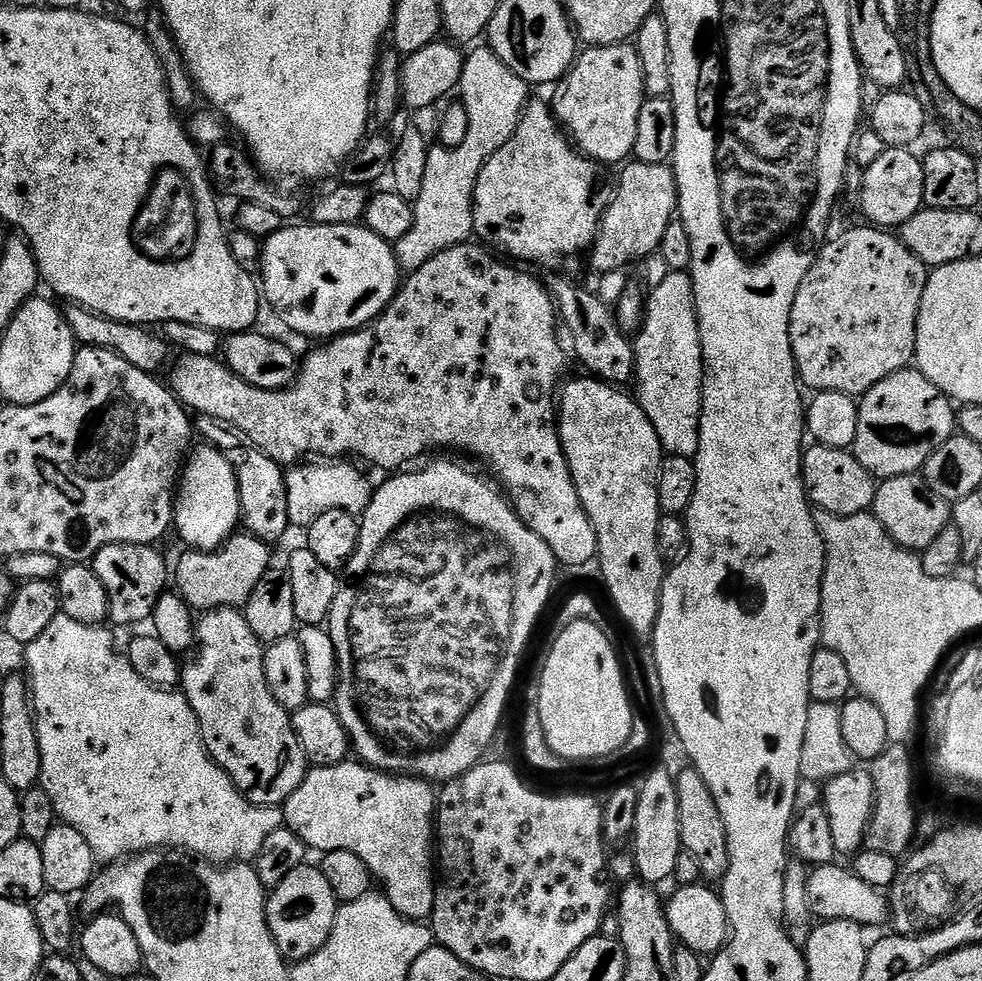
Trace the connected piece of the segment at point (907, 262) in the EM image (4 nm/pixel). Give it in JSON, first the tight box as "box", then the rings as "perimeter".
{"box":[788,226,930,398],"perimeter":[[[875,226],[863,227],[852,228],[849,232],[842,233],[837,240],[829,239],[817,252],[816,261],[812,264],[810,274],[806,274],[802,286],[798,286],[798,294],[794,298],[794,306],[790,310],[788,333],[792,343],[792,353],[796,359],[796,370],[805,389],[812,388],[811,390],[816,392],[841,392],[847,396],[859,398],[874,386],[878,386],[878,382],[882,382],[882,378],[890,378],[890,374],[909,367],[916,355],[916,323],[930,269],[918,258],[914,258],[914,254],[910,254],[908,247],[900,241],[899,235]]]}

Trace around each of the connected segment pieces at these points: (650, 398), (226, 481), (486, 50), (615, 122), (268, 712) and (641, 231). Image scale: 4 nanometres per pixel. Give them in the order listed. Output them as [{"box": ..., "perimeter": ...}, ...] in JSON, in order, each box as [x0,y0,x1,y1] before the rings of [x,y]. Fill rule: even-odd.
[{"box":[634,270,704,460],"perimeter":[[[668,270],[664,274],[665,276],[653,286],[652,293],[646,296],[644,319],[634,336],[634,380],[635,383],[640,383],[639,406],[646,418],[650,418],[650,426],[654,426],[654,434],[658,434],[661,449],[667,455],[692,460],[700,449],[700,415],[704,397],[704,351],[696,317],[696,295],[691,275],[687,271]]]},{"box":[173,444,241,552],"perimeter":[[[209,444],[195,447],[187,457],[173,503],[175,531],[195,551],[213,552],[235,533],[240,524],[241,502],[235,465],[219,448]]]},{"box":[394,46,530,273],"perimeter":[[[487,46],[473,47],[465,55],[464,69],[460,79],[459,95],[466,110],[468,125],[466,139],[462,146],[441,148],[432,146],[426,158],[426,174],[423,175],[422,192],[413,207],[413,226],[404,238],[394,244],[396,261],[401,273],[417,272],[430,258],[434,258],[442,250],[450,250],[450,246],[467,244],[473,239],[474,226],[474,190],[478,182],[478,174],[482,166],[518,130],[518,122],[522,118],[525,106],[530,102],[530,85],[494,50]]]},{"box":[550,42,646,166],"perimeter":[[[625,42],[610,46],[588,46],[577,55],[572,69],[555,85],[550,107],[560,127],[570,137],[576,151],[584,153],[601,166],[620,166],[632,156],[634,138],[638,138],[638,110],[642,110],[646,99],[642,78],[642,58],[638,58],[635,43]]]},{"box":[182,608,310,805],"perimeter":[[[215,608],[199,617],[195,647],[198,651],[191,657],[193,660],[182,668],[182,691],[198,718],[204,749],[251,804],[283,805],[303,783],[310,765],[304,757],[302,746],[298,746],[291,715],[278,706],[278,702],[274,702],[274,694],[270,694],[264,669],[265,645],[260,643],[254,630],[250,630],[250,622],[246,622],[243,611]]]},{"box":[590,159,680,274],"perimeter":[[[638,159],[625,163],[619,169],[620,181],[615,181],[612,201],[600,219],[600,229],[592,241],[590,257],[596,274],[619,272],[627,264],[656,256],[667,227],[677,219],[680,195],[676,174],[668,164],[647,164]]]}]

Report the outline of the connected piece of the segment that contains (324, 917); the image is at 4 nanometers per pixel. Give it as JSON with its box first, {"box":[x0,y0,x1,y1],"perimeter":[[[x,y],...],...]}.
{"box":[266,862,338,962],"perimeter":[[[305,862],[298,870],[290,870],[278,886],[271,889],[266,896],[266,918],[268,929],[285,961],[295,962],[310,958],[330,938],[330,930],[334,926],[334,918],[338,901],[334,890],[330,890],[330,882],[326,882],[326,874],[319,867],[311,868]]]}

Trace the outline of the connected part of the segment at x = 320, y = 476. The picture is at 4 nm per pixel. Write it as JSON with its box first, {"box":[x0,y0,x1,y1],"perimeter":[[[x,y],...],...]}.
{"box":[286,462,374,529],"perimeter":[[[301,462],[286,472],[286,506],[290,509],[293,529],[307,529],[326,510],[346,510],[357,518],[370,506],[374,484],[371,484],[352,462]]]}

